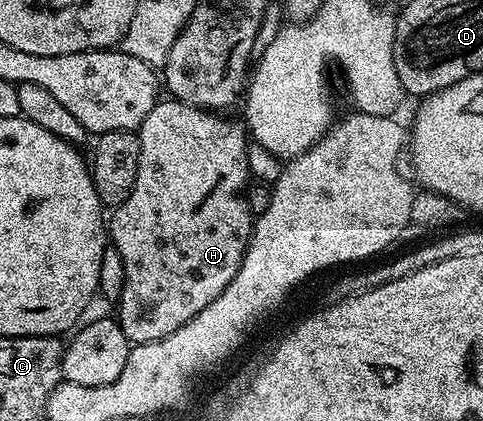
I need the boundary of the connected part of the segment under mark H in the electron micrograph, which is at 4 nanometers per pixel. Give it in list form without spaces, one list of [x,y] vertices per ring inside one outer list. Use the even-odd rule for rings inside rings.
[[[173,98],[159,99],[158,105],[144,118],[141,128],[137,129],[140,142],[140,166],[136,170],[136,186],[132,194],[119,208],[113,209],[108,216],[108,240],[113,248],[120,254],[124,262],[124,290],[117,301],[118,313],[116,319],[121,324],[124,334],[130,339],[131,345],[150,344],[153,340],[163,340],[172,330],[180,330],[208,302],[220,298],[224,286],[232,282],[236,270],[246,253],[246,247],[250,241],[250,229],[252,227],[252,213],[248,199],[248,185],[250,180],[250,160],[246,157],[246,140],[248,144],[248,132],[241,123],[234,120],[225,120],[225,115],[215,114],[205,108],[197,108],[191,104],[185,104]]]

